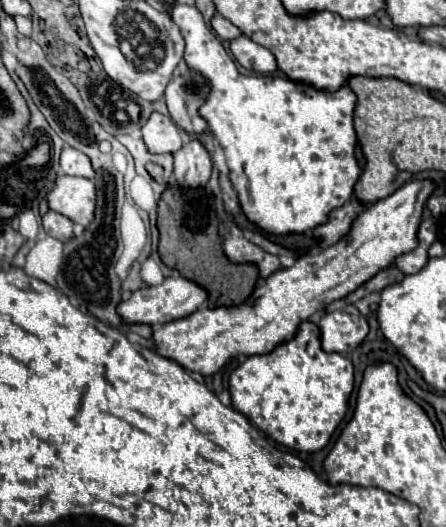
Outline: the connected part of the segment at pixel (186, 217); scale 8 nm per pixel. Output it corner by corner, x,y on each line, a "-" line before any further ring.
166,185
162,199
158,203
158,229
160,229
158,253
168,267
178,269
182,277
208,289
210,307
240,305
252,295
260,279
258,267
254,263
232,263
226,257
218,235
220,225
216,217
216,207
212,207
214,197
202,193
204,193
202,187
182,191
180,185

